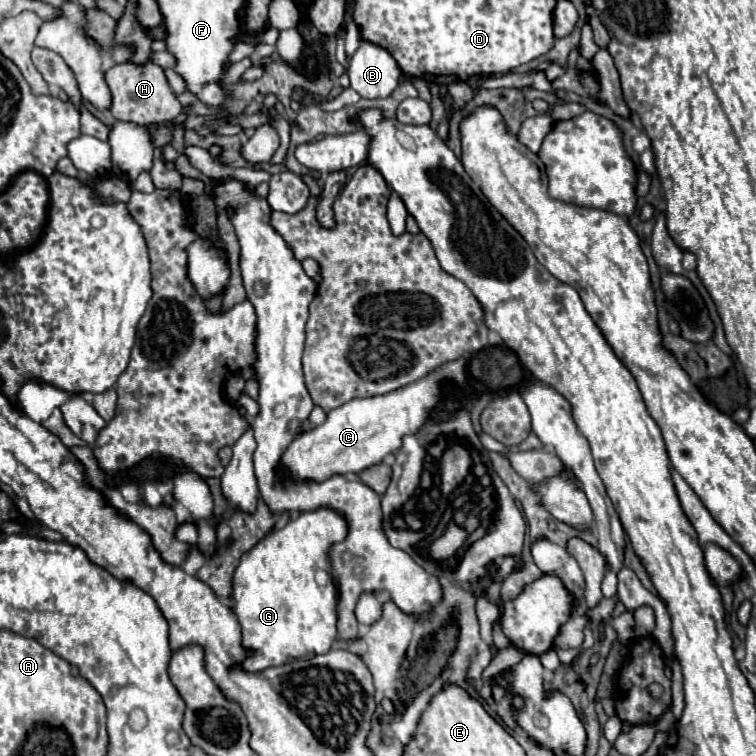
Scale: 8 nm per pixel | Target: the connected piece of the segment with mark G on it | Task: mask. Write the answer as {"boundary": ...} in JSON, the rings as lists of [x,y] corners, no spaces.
{"boundary":[[[318,509],[318,513],[300,513],[286,527],[268,533],[254,549],[242,555],[240,565],[232,577],[232,609],[242,627],[242,647],[248,651],[246,659],[234,667],[244,671],[264,671],[268,667],[286,665],[296,659],[324,655],[336,641],[336,585],[318,585],[314,575],[318,569],[330,569],[328,549],[346,537],[346,521],[330,509]]]}

